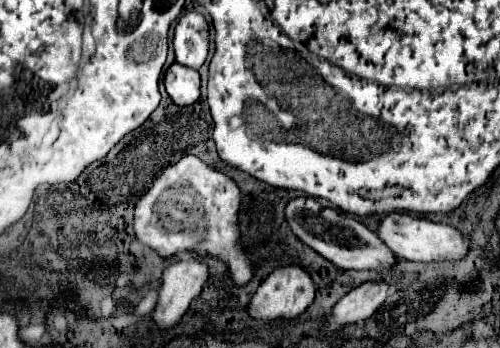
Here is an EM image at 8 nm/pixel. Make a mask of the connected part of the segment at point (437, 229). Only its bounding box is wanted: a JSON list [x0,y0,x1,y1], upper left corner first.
[377,214,471,262]

